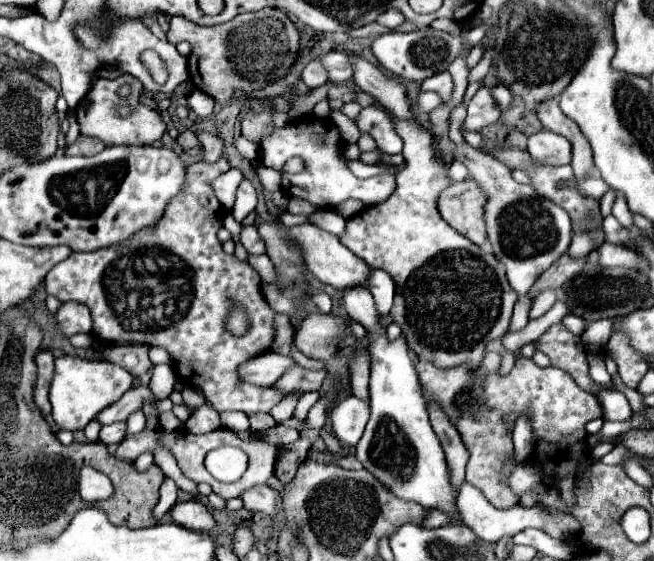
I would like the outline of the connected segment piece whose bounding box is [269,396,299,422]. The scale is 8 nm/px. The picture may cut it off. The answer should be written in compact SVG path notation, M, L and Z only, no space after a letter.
M287 396L287 400L281 400L277 406L272 408L269 414L271 414L277 422L283 422L283 420L287 420L287 418L293 416L293 410L295 410L297 402L299 402L297 396Z

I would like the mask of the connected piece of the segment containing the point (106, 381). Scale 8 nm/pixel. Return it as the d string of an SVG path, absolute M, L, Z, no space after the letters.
M79 356L55 358L55 376L49 390L53 420L63 430L83 430L97 412L115 404L133 386L133 376L119 364L107 360L85 360Z

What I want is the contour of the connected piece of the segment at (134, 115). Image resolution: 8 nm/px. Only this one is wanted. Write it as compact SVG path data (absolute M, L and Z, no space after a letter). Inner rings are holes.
M121 76L121 78L113 78L113 80L105 80L99 78L93 88L87 92L87 96L79 102L75 116L81 128L81 134L85 136L97 136L101 138L107 146L115 146L115 144L135 144L135 146L143 146L143 144L155 144L163 132L165 132L165 124L161 122L161 116L157 110L153 110L151 106L145 106L141 102L141 94L143 94L143 86L133 80L131 76ZM123 84L131 84L133 92L129 98L119 98L117 90ZM117 106L129 106L131 114L129 116L119 116L117 114Z

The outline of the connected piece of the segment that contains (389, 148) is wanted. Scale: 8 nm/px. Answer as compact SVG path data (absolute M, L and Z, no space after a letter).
M377 102L361 110L361 114L357 116L357 128L361 132L369 132L385 154L399 154L403 150L403 140L395 132L385 108Z

